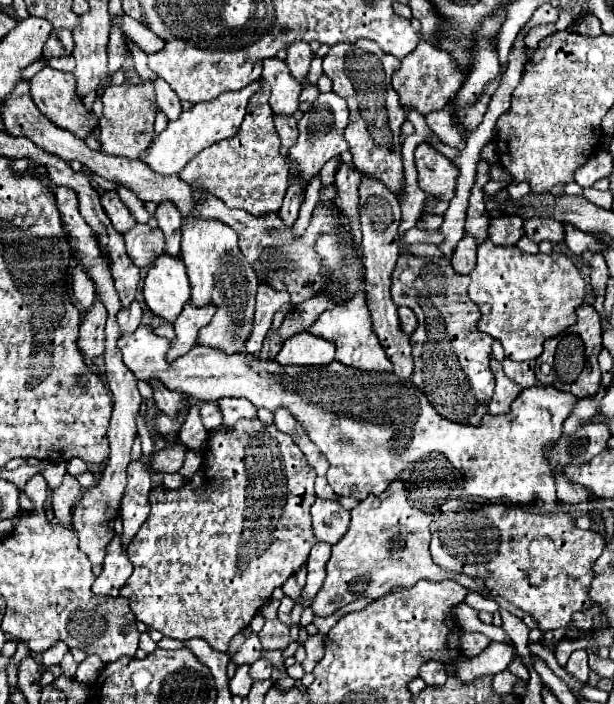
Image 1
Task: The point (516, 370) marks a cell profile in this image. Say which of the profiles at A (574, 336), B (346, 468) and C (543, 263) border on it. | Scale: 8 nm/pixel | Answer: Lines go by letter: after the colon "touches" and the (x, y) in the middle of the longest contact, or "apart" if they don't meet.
A: touches (534, 372)
B: touches (530, 386)
C: touches (518, 360)

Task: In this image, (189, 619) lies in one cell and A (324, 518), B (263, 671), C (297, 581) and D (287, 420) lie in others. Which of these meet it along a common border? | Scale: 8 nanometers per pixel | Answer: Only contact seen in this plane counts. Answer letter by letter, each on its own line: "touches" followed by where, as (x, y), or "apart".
A: touches (311, 520)
B: apart
C: touches (292, 575)
D: touches (281, 431)

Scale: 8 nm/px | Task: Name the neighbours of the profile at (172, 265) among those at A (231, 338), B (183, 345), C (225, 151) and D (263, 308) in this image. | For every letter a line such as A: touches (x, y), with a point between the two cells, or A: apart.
A: touches (187, 276)
B: touches (181, 311)
C: apart
D: apart

